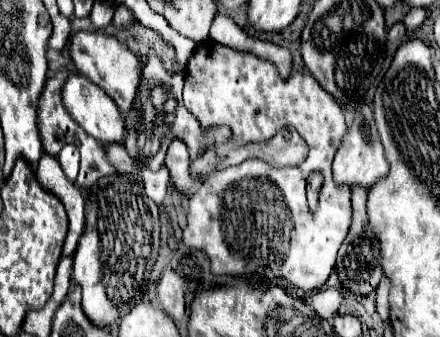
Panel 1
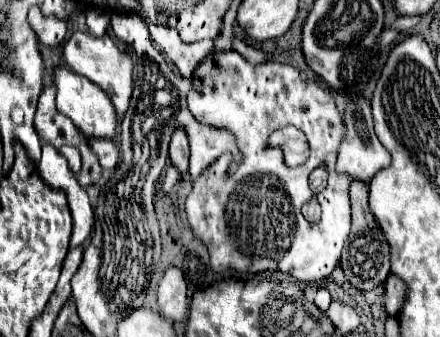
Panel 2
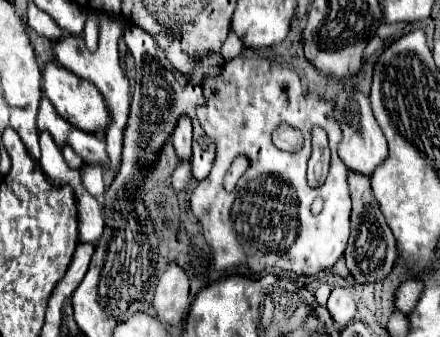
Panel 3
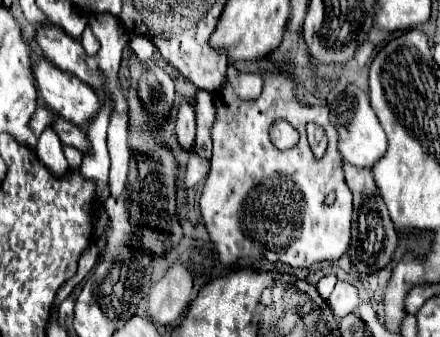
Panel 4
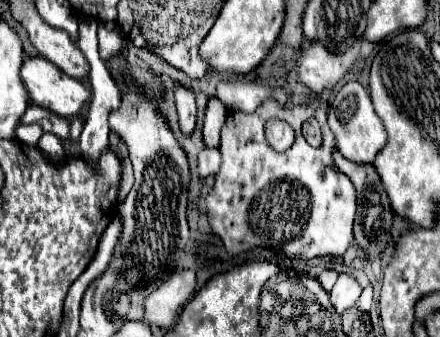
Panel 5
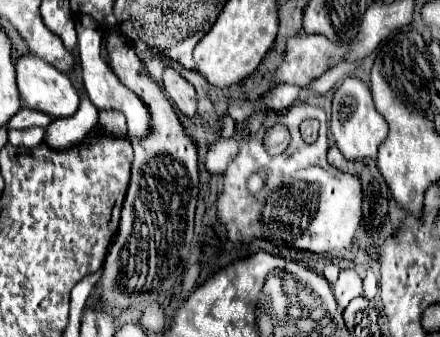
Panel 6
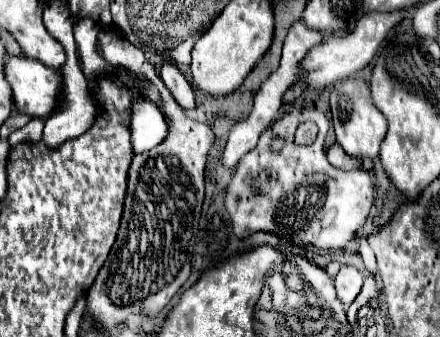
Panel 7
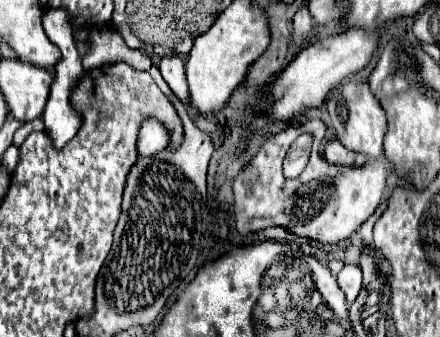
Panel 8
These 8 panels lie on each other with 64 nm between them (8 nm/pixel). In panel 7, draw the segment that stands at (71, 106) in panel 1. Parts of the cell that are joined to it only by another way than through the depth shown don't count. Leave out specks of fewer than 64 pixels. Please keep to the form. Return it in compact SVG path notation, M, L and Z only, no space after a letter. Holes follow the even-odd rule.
M10 56L6 58L6 68L4 68L6 80L12 88L12 102L16 112L24 112L30 118L46 118L56 106L58 92L60 92L60 72L44 66L42 62L36 62L32 58L24 56Z

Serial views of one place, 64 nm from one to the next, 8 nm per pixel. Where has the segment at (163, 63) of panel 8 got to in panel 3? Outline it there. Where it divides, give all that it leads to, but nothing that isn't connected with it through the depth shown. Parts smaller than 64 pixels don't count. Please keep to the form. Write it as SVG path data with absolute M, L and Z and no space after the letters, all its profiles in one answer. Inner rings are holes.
M186 114L176 124L172 140L174 140L174 148L176 148L178 158L190 160L190 156L192 156L192 120Z

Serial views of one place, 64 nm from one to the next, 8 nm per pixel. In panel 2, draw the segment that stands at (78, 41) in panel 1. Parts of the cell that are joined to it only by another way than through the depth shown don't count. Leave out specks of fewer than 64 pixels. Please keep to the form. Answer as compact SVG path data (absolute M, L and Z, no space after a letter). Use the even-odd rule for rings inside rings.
M76 30L72 34L72 38L68 38L68 42L64 42L62 58L70 70L74 70L76 74L82 74L88 80L92 80L94 84L98 84L112 100L116 114L120 118L124 116L124 112L128 110L130 92L132 92L132 62L124 52L118 50L118 46L112 42L110 34L104 34L102 38L92 38L88 32Z

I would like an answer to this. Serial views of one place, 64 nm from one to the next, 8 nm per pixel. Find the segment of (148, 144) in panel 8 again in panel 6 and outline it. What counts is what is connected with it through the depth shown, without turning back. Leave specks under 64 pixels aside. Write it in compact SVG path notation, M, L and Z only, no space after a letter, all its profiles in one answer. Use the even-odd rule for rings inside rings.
M80 16L76 22L76 34L78 34L78 58L80 58L80 66L82 66L82 80L84 80L86 92L90 96L90 100L94 102L94 106L98 110L110 110L110 108L120 110L128 120L130 136L134 136L134 140L146 138L152 132L148 106L144 106L144 102L140 102L136 94L130 94L128 88L124 88L124 84L120 84L120 78L114 76L110 64L104 60L102 48L100 48L100 44L102 44L100 26L90 16Z

